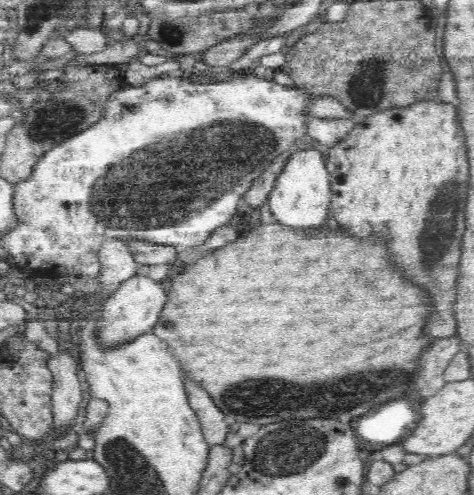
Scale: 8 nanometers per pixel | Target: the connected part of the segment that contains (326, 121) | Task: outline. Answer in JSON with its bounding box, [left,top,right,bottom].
[306,117,355,150]

